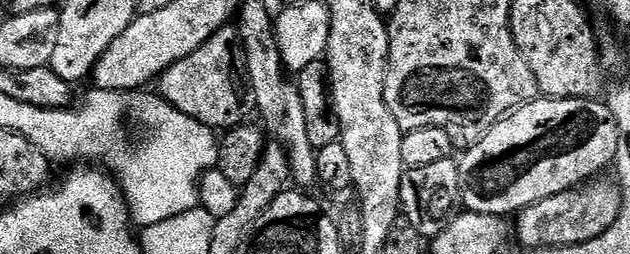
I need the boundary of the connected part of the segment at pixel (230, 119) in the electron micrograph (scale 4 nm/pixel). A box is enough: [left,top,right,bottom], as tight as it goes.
[157,28,244,131]

